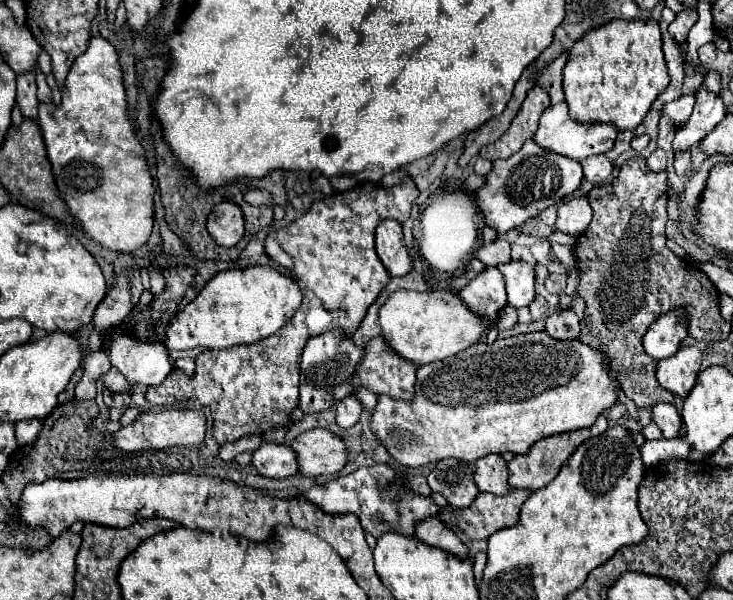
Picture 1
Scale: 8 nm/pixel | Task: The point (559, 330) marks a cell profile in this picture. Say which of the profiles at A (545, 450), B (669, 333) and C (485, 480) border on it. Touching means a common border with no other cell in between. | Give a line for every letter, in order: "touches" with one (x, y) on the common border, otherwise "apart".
A: apart
B: apart
C: apart

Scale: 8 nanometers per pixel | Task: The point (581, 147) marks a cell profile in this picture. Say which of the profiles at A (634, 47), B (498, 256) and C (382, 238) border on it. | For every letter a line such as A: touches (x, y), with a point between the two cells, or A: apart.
A: touches (588, 122)
B: apart
C: apart

